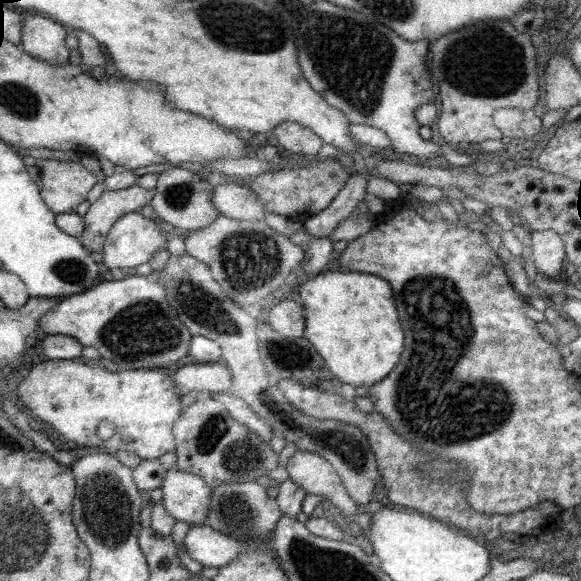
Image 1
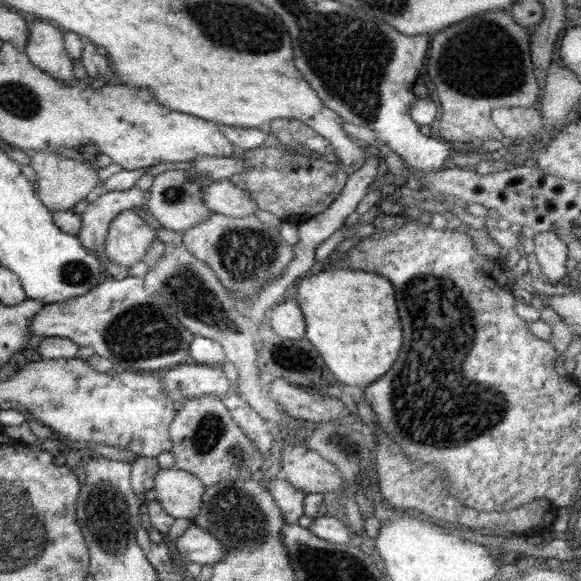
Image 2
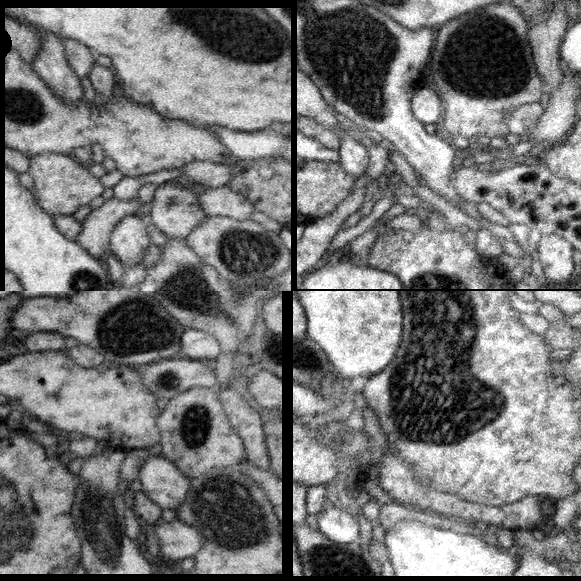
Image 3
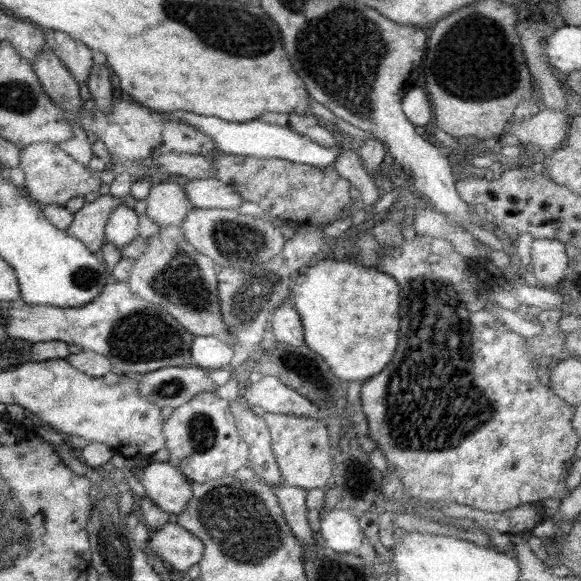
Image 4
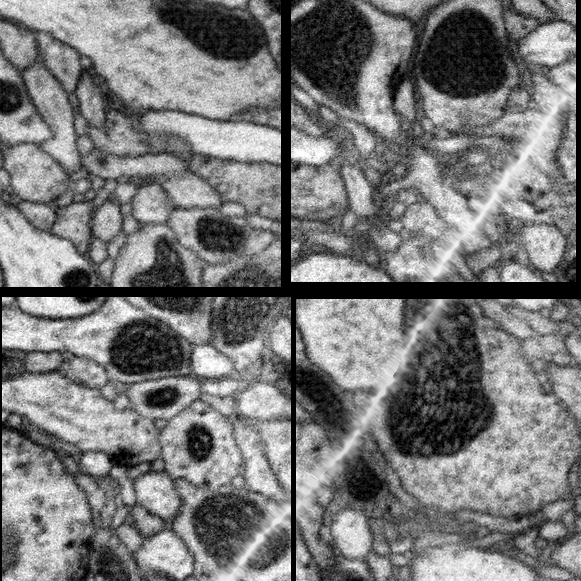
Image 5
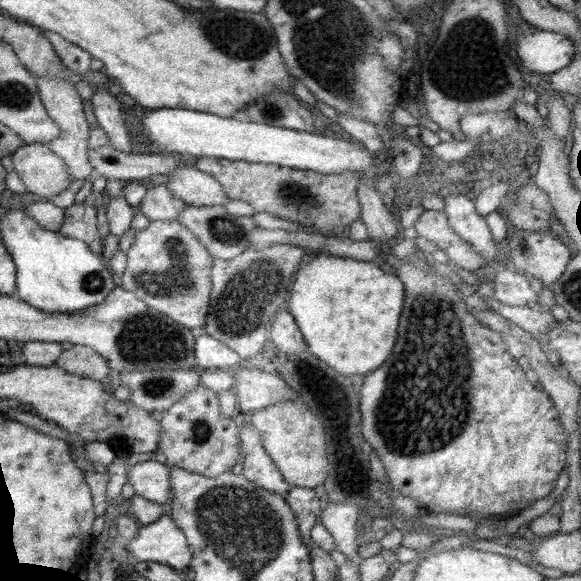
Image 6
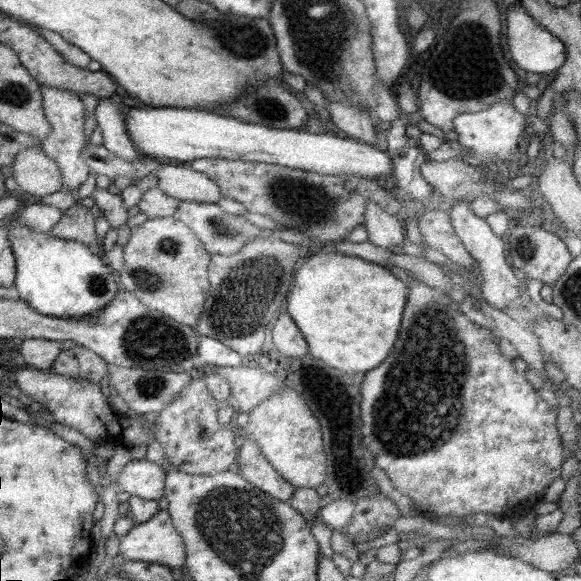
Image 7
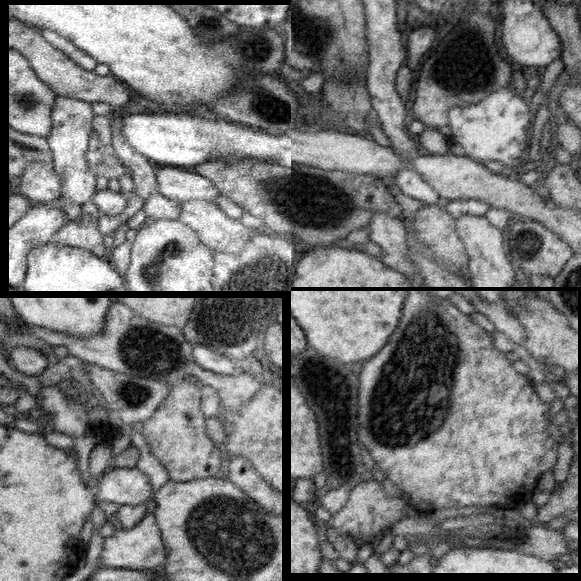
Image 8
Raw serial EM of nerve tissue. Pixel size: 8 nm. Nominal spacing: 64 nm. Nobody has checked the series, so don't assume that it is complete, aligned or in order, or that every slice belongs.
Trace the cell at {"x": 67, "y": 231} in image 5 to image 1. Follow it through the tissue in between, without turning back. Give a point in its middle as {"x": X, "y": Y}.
{"x": 113, "y": 204}

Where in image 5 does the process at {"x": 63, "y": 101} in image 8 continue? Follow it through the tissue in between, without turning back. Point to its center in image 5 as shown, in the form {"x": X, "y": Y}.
{"x": 47, "y": 95}

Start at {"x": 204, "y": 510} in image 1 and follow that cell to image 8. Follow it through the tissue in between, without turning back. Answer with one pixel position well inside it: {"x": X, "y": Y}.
{"x": 125, "y": 486}

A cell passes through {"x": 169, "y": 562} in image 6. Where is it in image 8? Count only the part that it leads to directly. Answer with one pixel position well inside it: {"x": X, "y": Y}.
{"x": 142, "y": 548}

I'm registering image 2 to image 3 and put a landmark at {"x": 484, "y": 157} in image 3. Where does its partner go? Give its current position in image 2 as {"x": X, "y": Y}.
{"x": 478, "y": 159}

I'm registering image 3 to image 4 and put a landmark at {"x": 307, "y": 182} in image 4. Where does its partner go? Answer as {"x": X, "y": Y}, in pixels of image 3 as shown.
{"x": 313, "y": 180}

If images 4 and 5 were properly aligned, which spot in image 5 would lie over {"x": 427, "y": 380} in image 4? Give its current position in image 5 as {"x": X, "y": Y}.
{"x": 435, "y": 383}

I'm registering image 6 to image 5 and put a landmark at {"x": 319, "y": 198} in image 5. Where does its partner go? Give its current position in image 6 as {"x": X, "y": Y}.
{"x": 328, "y": 203}

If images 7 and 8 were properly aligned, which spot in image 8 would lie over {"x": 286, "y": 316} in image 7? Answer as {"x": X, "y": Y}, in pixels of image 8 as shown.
{"x": 277, "y": 323}

